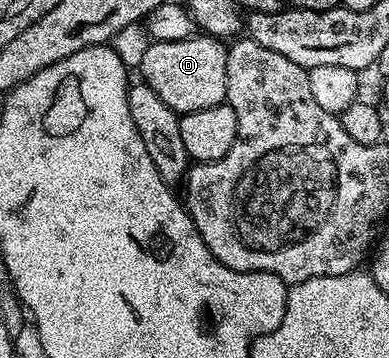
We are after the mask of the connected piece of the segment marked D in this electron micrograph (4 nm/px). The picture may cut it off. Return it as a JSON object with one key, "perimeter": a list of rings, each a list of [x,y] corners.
{"perimeter":[[[197,36],[173,42],[152,42],[142,56],[138,74],[162,96],[177,114],[198,112],[198,108],[221,105],[230,94],[228,46],[216,36]]]}

